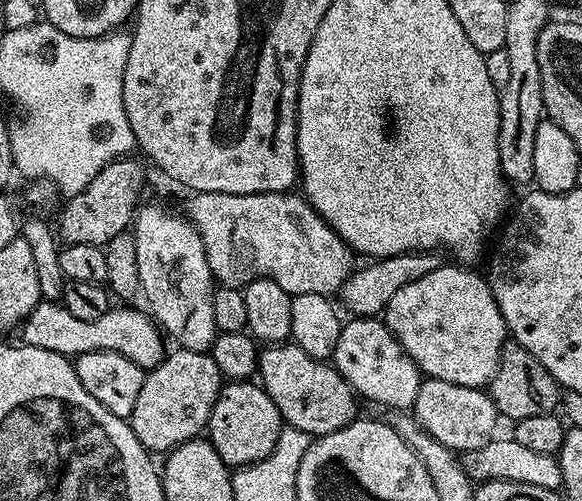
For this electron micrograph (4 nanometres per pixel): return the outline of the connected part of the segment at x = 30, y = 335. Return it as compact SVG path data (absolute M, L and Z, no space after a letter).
M58 301L38 302L38 305L20 326L21 344L40 347L44 351L52 351L63 355L77 355L88 351L116 351L132 363L136 363L143 371L149 371L162 362L168 352L168 346L162 342L164 333L156 324L149 312L141 313L138 309L118 309L112 307L100 319L76 319Z

